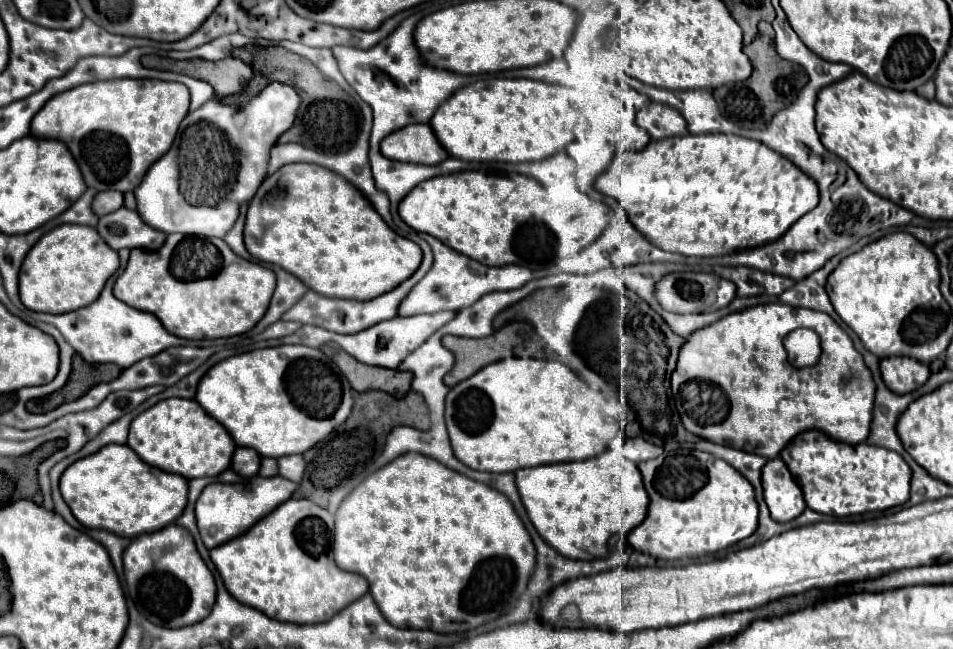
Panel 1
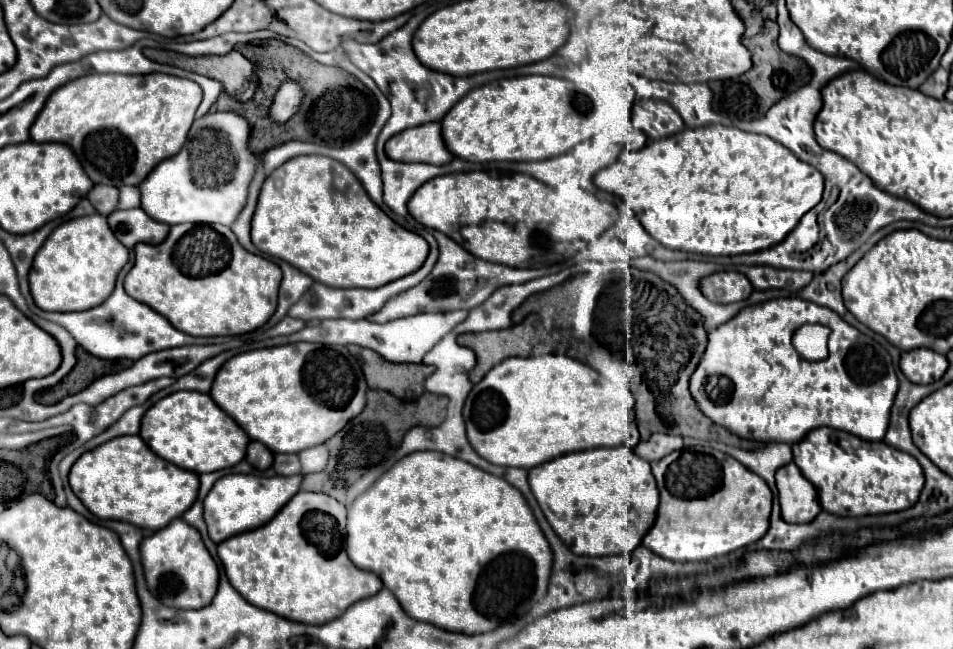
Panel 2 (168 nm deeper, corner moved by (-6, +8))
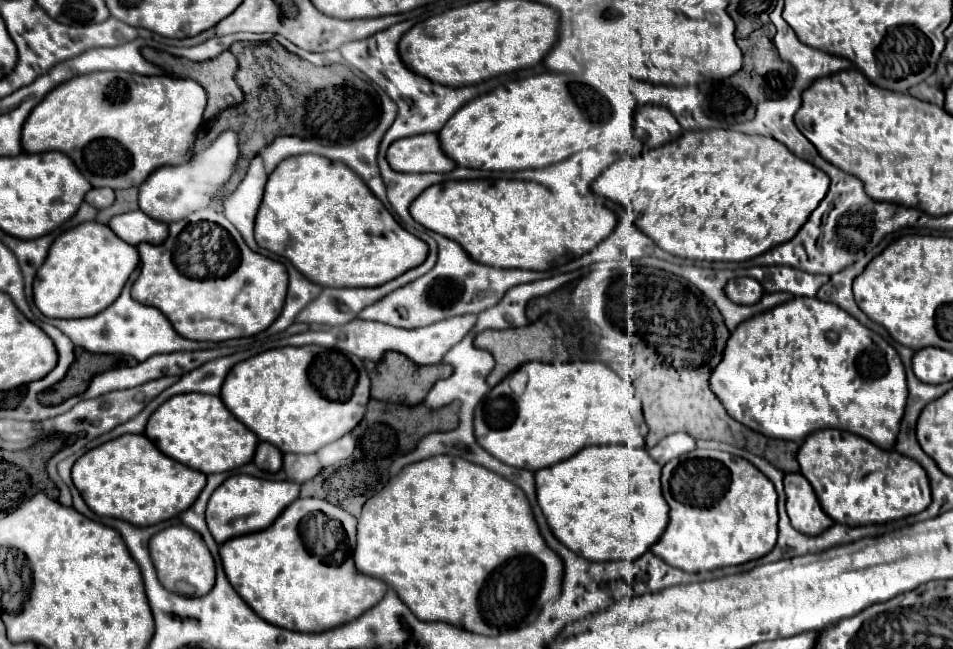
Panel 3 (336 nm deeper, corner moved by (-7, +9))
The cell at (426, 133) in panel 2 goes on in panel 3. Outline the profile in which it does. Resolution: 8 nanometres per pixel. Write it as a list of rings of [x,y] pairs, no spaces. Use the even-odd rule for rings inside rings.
[[[424,133],[398,139],[388,149],[388,163],[404,173],[450,173],[456,163],[438,145],[438,135]]]

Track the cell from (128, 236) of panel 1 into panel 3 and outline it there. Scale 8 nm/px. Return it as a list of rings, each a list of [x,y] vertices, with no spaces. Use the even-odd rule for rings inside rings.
[[[142,211],[116,215],[110,219],[108,227],[118,237],[122,237],[122,241],[126,241],[130,245],[138,245],[138,243],[160,245],[168,237],[168,225],[148,217]]]

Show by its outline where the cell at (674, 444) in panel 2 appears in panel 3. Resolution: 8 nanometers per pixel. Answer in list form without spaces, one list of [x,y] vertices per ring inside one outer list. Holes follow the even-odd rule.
[[[674,433],[666,439],[662,439],[656,447],[648,449],[650,457],[658,461],[660,465],[666,465],[666,461],[672,461],[674,457],[680,457],[682,453],[690,453],[696,449],[696,439],[688,433]]]

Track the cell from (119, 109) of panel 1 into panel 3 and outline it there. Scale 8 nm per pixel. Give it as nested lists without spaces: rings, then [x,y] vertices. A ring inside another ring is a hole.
[[[100,71],[100,73],[88,73],[74,77],[56,89],[52,89],[30,113],[22,127],[22,149],[26,153],[46,153],[46,151],[60,151],[66,153],[80,173],[90,181],[92,187],[110,187],[110,189],[128,189],[128,187],[138,187],[154,169],[162,165],[182,165],[192,157],[192,147],[196,139],[196,131],[202,125],[202,113],[206,109],[206,91],[192,79],[174,79],[168,75],[158,75],[158,77],[144,77],[144,75],[134,75],[134,73],[124,73],[124,71]]]

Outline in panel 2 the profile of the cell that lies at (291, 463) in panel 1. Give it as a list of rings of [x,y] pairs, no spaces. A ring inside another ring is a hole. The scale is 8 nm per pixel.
[[[319,444],[313,448],[301,450],[297,456],[301,462],[301,474],[313,474],[313,472],[321,472],[325,468],[327,458],[329,458],[329,450],[323,444]]]

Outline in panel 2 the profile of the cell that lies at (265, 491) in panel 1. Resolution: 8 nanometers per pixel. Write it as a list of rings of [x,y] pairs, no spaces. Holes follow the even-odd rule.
[[[227,474],[227,476],[219,478],[203,502],[209,538],[215,544],[219,544],[225,538],[231,538],[233,534],[241,534],[247,530],[255,530],[257,526],[263,526],[265,522],[269,522],[269,518],[273,518],[273,514],[277,514],[277,510],[281,510],[281,506],[285,506],[285,502],[289,502],[289,498],[293,498],[293,494],[299,492],[301,480],[303,480],[301,474],[293,474],[289,478]]]

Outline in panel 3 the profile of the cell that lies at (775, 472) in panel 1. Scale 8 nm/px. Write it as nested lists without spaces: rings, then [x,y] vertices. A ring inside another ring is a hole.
[[[786,473],[784,489],[788,497],[786,511],[794,529],[814,537],[822,533],[822,529],[828,529],[830,525],[834,525],[834,521],[818,505],[814,489],[806,481],[806,477],[802,477],[800,473]]]

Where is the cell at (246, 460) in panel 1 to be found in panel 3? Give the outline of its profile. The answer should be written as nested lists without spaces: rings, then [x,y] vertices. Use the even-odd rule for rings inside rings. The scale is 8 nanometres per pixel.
[[[260,443],[254,455],[254,463],[264,471],[276,473],[282,467],[282,451],[270,443]]]

